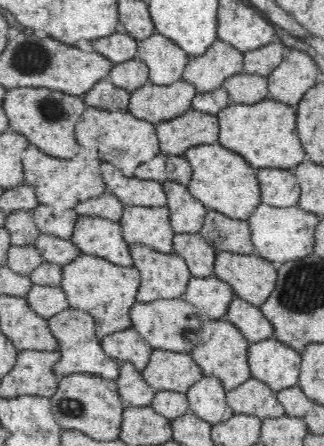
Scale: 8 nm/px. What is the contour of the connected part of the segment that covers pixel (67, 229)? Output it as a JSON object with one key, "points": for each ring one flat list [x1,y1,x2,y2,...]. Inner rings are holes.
{"points":[[39,204,31,211,33,220,40,232,58,236,65,240,72,239,72,225,78,219,78,213,73,209,55,211,50,205]]}

